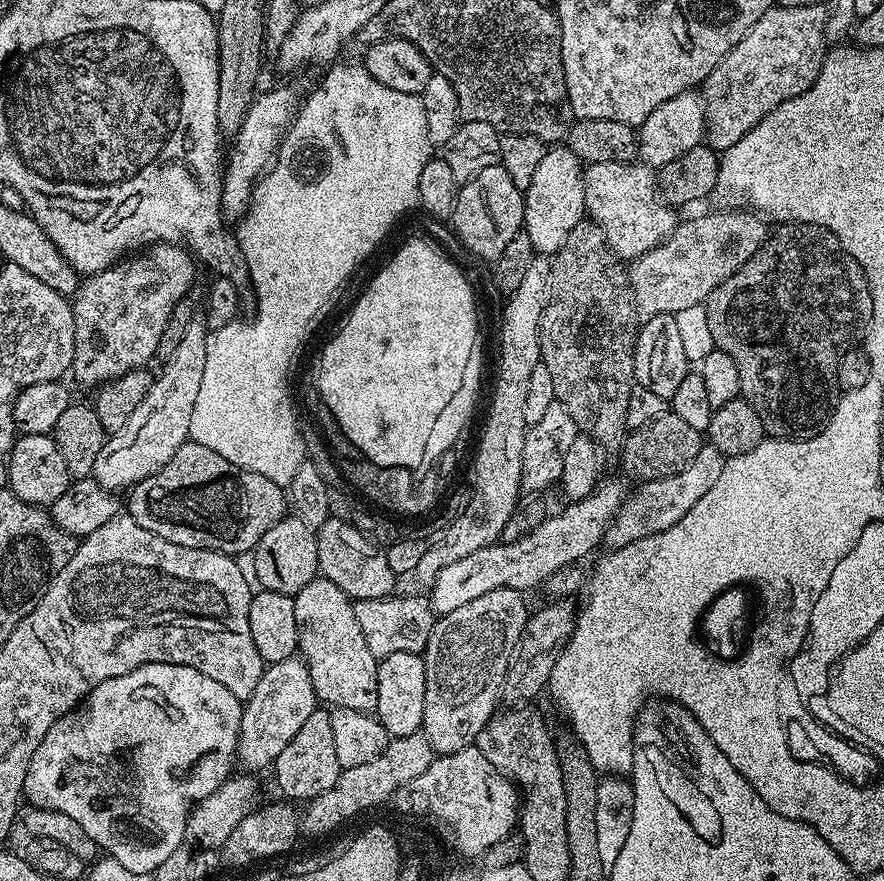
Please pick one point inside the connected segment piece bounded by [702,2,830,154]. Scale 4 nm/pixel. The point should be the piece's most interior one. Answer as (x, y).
(780, 56)

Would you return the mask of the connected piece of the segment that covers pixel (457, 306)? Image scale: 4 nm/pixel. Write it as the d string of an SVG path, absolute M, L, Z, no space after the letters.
M408 240L376 273L372 281L364 288L364 293L356 300L356 305L348 312L344 325L336 332L336 337L324 348L320 356L320 377L315 377L315 383L320 388L321 396L329 406L330 411L342 428L342 434L352 436L352 440L364 451L368 452L374 460L383 464L416 464L424 448L424 441L428 439L432 421L440 409L444 408L445 401L452 396L453 389L460 382L464 363L468 359L469 348L472 341L478 336L476 330L476 296L468 285L466 277L460 273L460 268L448 256L436 252L432 245L424 240Z

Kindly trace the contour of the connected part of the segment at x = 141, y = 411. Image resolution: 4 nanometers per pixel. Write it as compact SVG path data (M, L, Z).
M193 318L190 326L186 326L186 334L182 334L182 342L178 342L174 358L167 360L160 376L158 372L153 379L138 410L130 414L122 430L111 433L105 439L92 471L92 476L103 488L135 488L150 478L150 474L162 470L162 466L166 466L166 462L170 462L170 458L174 458L174 454L178 454L178 450L189 443L190 414L194 414L194 401L198 399L198 389L202 387L202 370L206 370L206 342L209 335L209 325L203 319Z

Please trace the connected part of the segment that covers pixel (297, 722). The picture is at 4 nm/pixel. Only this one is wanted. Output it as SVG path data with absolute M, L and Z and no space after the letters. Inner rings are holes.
M293 658L277 664L267 665L258 678L258 686L254 686L254 694L243 701L244 713L238 734L236 759L241 769L249 773L259 773L259 768L275 765L278 754L286 750L290 738L298 734L299 728L306 723L306 718L318 706L316 691L310 682L308 667L303 659Z

